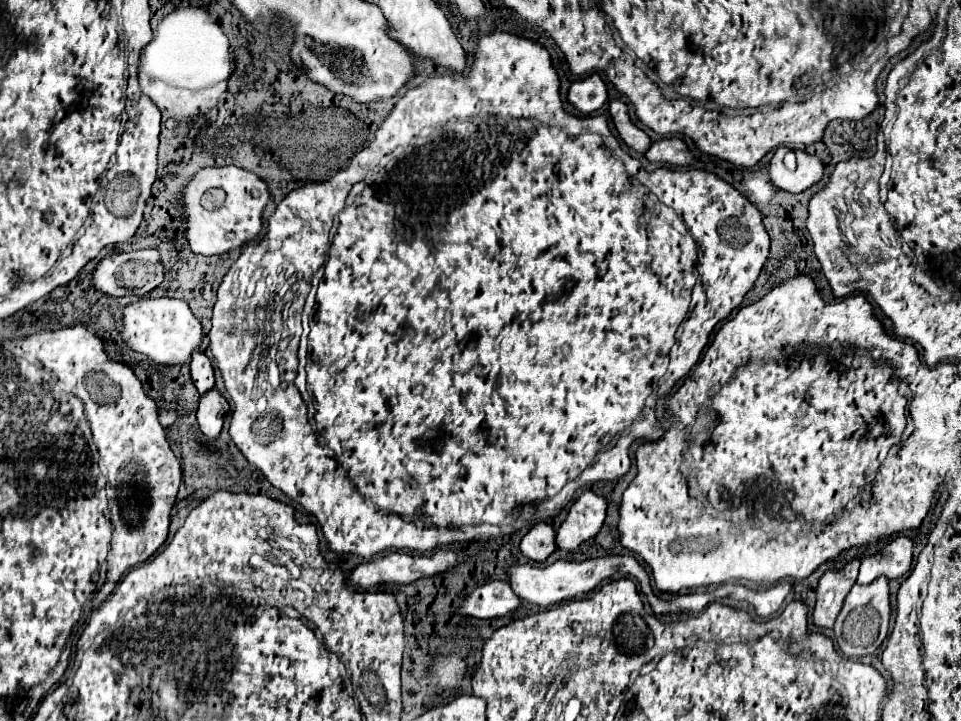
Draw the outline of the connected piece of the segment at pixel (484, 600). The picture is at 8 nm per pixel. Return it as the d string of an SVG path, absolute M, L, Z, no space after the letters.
M496 579L496 581L484 583L482 587L466 595L460 607L460 613L478 617L478 619L490 619L490 617L502 617L518 609L520 603L522 599L510 589L510 585L506 581Z

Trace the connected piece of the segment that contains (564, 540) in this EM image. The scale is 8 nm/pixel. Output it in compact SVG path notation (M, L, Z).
M584 491L568 511L566 521L556 533L560 549L574 551L580 543L594 537L606 517L606 499L594 491Z

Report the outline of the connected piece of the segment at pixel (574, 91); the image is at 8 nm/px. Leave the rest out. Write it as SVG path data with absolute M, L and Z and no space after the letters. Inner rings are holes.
M592 73L584 79L578 79L570 85L568 101L580 111L580 113L592 113L600 109L608 101L608 89L606 83L598 73Z

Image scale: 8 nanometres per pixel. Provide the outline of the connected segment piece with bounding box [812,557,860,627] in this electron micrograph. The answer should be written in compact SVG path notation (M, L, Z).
M854 557L842 569L830 569L822 575L820 587L818 587L818 601L816 601L816 607L812 613L812 619L816 625L820 625L820 627L834 625L834 621L842 609L844 597L856 583L858 567L860 567L860 559Z

